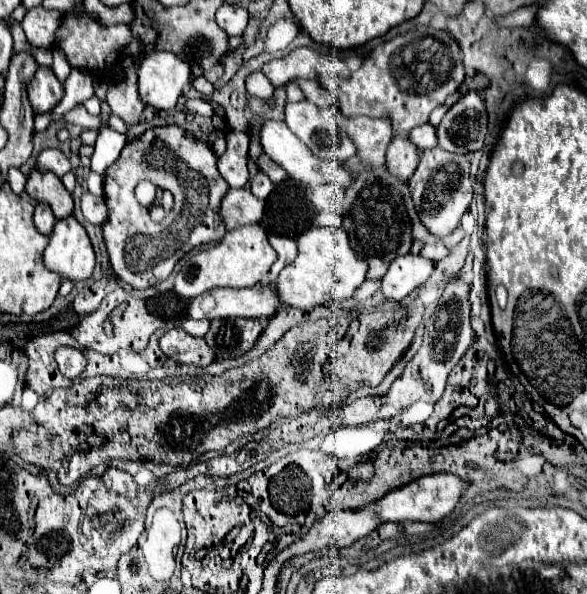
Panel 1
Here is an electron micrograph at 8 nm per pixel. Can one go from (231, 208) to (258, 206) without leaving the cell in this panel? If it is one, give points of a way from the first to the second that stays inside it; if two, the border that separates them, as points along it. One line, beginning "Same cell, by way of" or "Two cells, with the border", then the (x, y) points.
Same cell, by way of (242, 219)

